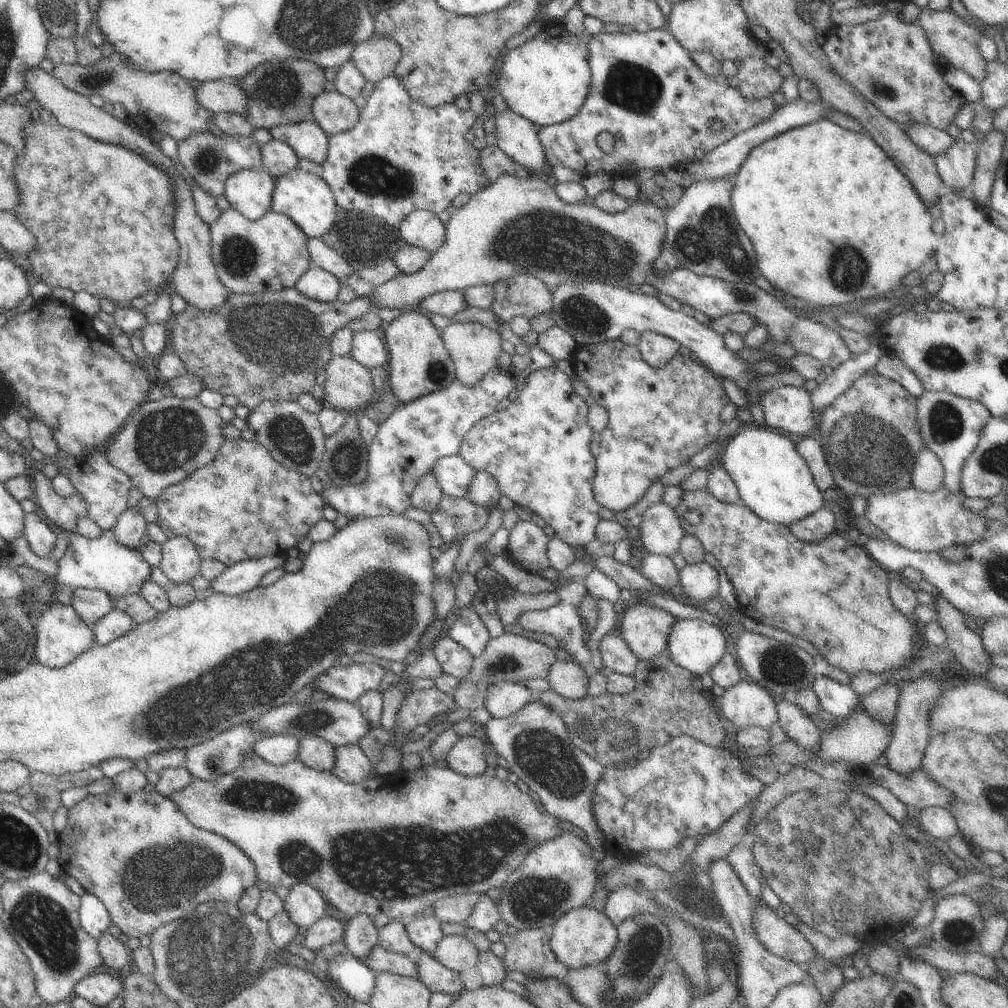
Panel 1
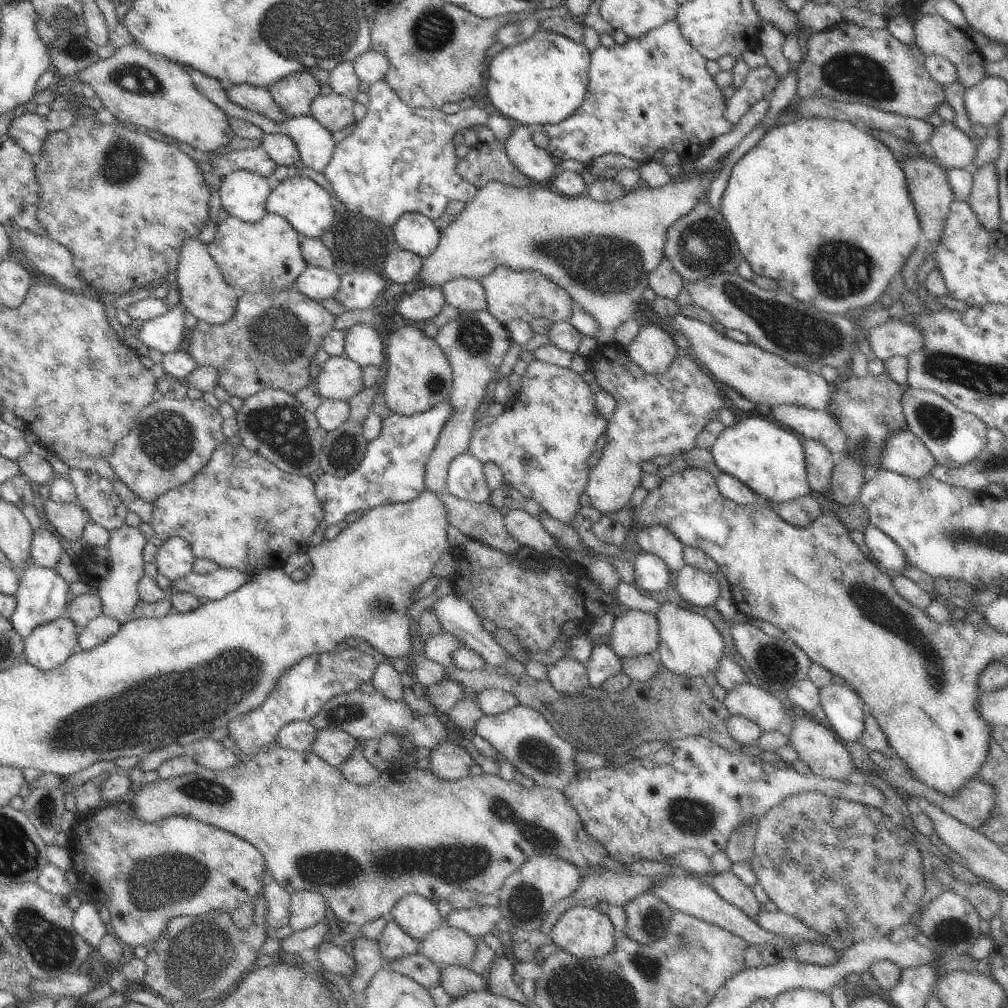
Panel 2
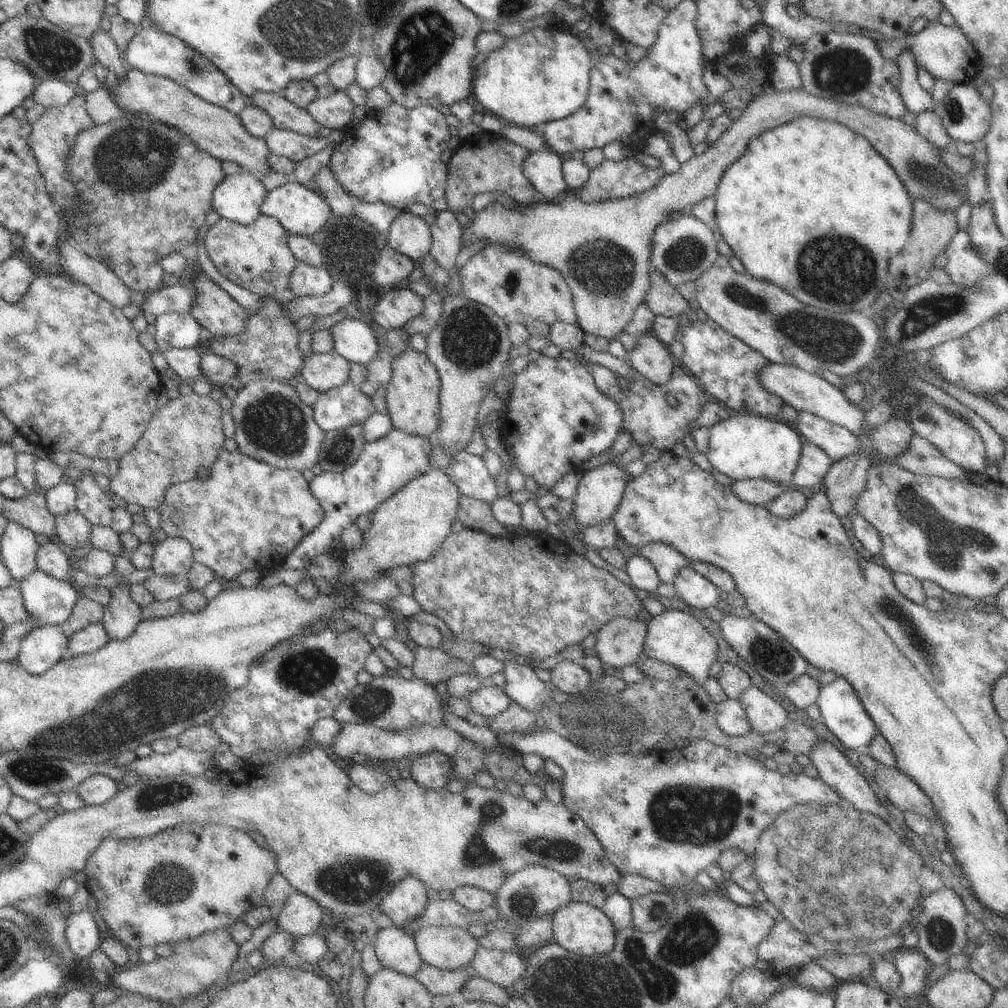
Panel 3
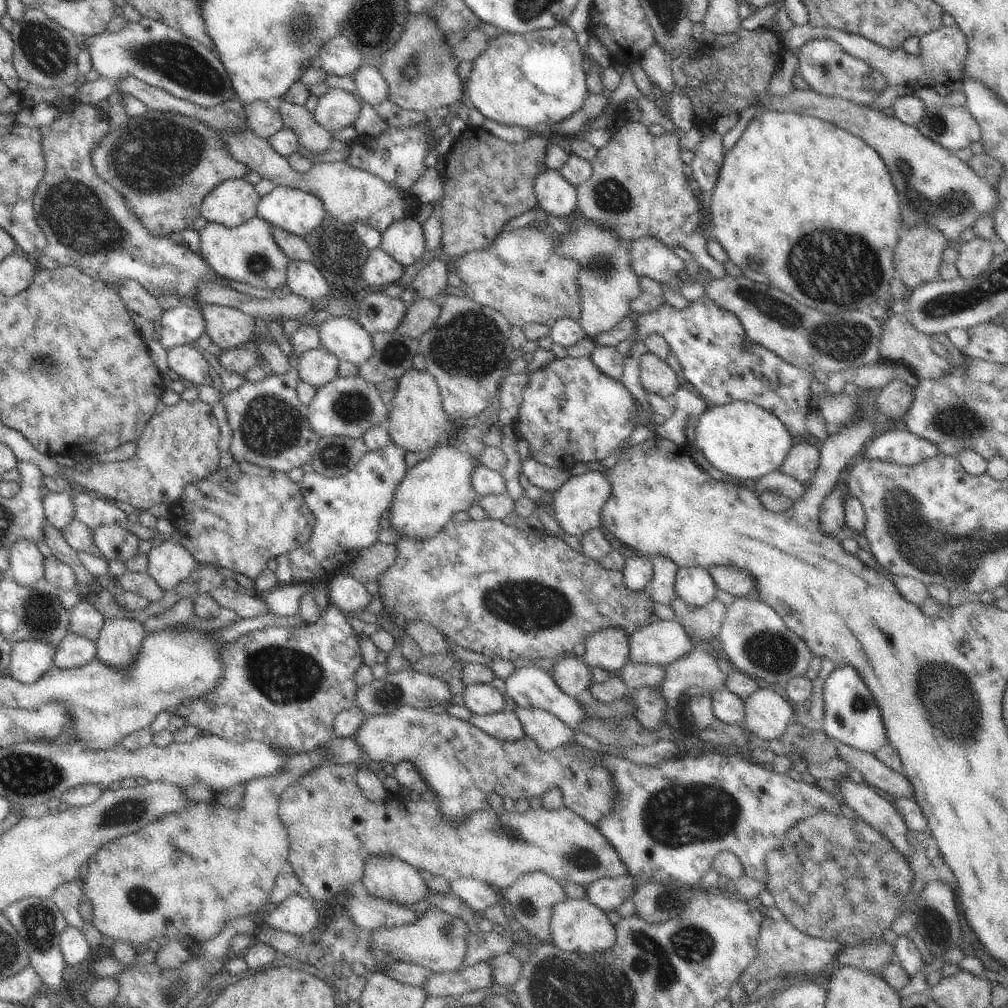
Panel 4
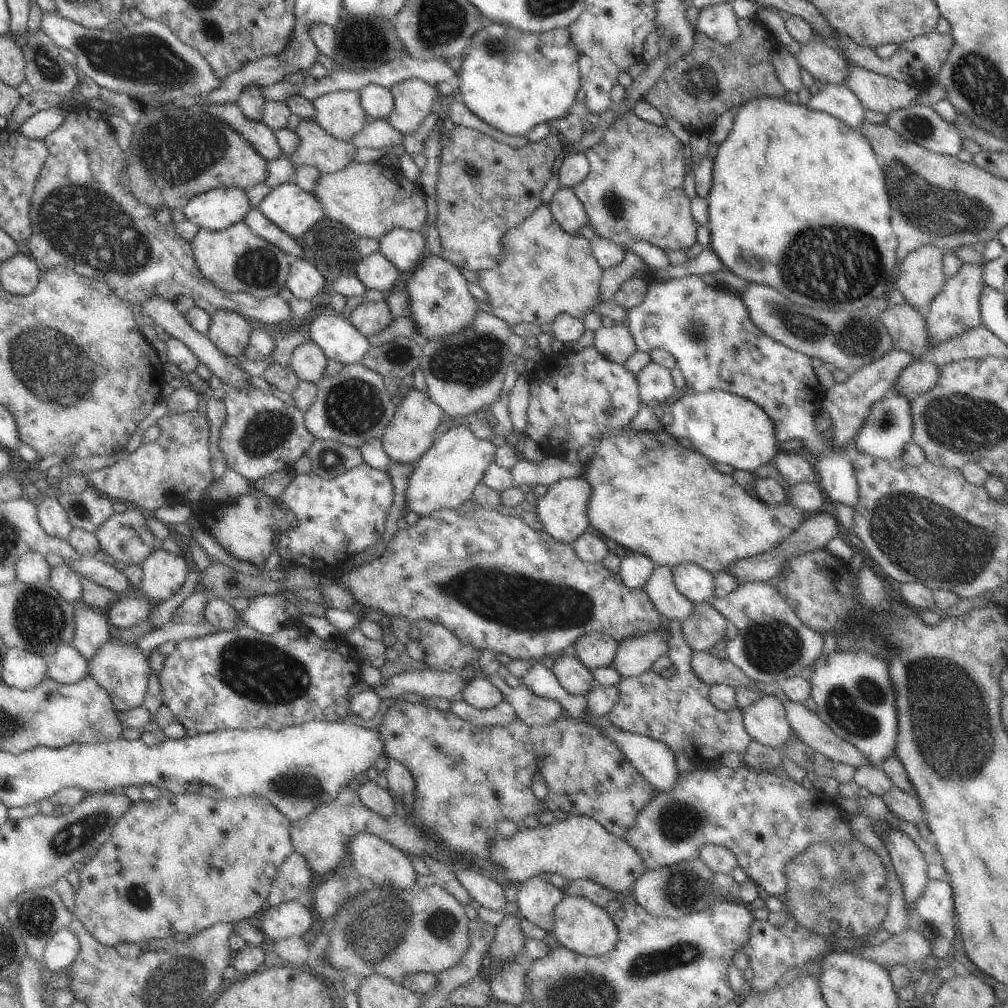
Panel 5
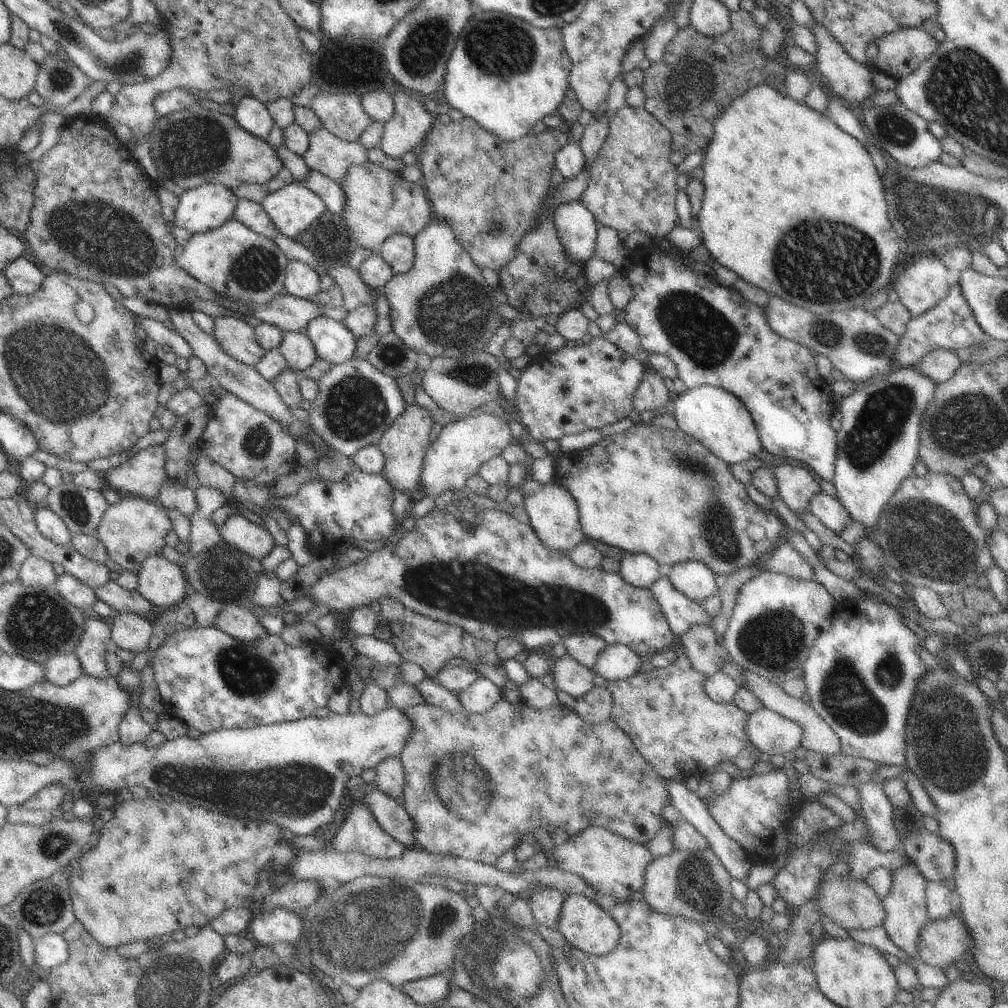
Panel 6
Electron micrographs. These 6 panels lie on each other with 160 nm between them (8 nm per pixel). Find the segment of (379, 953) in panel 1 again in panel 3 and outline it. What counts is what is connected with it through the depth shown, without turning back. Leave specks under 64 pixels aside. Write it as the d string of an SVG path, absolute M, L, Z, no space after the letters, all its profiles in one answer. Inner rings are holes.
M424 963L413 978L418 980L433 996L446 996L461 991L473 973L466 967L448 971Z

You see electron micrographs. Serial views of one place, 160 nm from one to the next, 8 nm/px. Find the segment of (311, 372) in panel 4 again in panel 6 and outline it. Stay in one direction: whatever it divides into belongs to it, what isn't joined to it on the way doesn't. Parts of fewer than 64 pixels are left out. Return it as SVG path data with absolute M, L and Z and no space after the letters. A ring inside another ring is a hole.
M285 332L279 349L293 371L305 371L319 358L314 343L305 332Z

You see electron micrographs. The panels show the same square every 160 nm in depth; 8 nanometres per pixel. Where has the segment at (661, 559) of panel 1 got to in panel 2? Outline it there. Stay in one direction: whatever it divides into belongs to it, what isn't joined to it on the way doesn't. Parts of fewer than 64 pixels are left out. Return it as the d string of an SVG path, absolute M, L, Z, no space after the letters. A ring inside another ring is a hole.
M640 554L633 559L634 578L641 591L660 592L669 586L670 568L664 560L649 554Z

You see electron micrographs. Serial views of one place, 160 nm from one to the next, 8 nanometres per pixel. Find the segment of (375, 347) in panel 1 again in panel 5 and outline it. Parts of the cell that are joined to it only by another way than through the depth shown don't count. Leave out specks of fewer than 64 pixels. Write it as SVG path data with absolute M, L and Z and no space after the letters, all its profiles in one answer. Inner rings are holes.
M342 315L318 316L307 330L328 360L342 365L361 363L371 350L368 339Z

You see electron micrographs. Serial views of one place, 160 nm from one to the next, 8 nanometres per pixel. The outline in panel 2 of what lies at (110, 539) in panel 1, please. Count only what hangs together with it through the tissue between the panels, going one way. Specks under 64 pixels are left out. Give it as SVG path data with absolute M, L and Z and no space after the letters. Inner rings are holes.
M109 545L103 547L85 549L82 554L75 557L74 566L82 581L94 586L96 590L99 584L111 571L111 554ZM32 565L24 574L19 575L19 587L15 594L17 603L11 616L14 628L26 638L37 626L50 622L56 617L65 616L71 595L69 583L53 568Z

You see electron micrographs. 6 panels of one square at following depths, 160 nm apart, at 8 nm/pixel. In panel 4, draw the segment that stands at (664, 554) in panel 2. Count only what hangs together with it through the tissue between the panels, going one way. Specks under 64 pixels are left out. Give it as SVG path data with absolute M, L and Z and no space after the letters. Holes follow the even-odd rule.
M662 554L651 556L653 565L653 576L647 589L649 597L656 603L663 605L671 604L676 599L675 577L678 566Z

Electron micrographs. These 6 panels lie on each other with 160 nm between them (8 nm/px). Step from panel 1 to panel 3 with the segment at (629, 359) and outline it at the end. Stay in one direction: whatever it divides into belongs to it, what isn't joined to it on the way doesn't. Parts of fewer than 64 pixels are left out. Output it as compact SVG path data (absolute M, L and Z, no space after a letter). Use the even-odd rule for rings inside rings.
M680 365L675 366L670 382L664 386L652 384L635 369L632 370L632 376L627 385L628 390L618 399L620 408L624 412L622 429L630 432L633 444L642 446L649 442L659 450L667 452L673 450L686 435L692 434L690 426L702 414L704 404L711 399L696 378L686 370L682 370ZM614 463L590 470L578 483L572 517L581 528L606 522L620 505L629 482L624 468Z

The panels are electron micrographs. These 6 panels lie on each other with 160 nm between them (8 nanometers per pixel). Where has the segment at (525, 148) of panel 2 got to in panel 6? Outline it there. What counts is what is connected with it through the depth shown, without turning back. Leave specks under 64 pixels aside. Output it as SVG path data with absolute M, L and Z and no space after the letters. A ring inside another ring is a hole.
M580 200L558 207L555 210L555 225L563 249L571 261L581 263L592 258L600 224Z

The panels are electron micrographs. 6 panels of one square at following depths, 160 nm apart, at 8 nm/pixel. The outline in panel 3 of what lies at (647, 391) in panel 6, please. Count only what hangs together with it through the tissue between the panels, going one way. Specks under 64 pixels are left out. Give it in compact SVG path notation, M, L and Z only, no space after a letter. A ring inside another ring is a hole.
M650 331L640 335L638 346L630 352L627 360L646 380L658 386L670 382L676 364L669 348Z

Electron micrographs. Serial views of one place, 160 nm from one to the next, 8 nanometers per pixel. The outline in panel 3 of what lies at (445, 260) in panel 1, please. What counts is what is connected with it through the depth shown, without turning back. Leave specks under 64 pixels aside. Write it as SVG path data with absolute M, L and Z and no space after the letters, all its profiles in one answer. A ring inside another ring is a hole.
M803 89L788 90L788 92L771 90L755 95L748 102L746 108L742 110L742 115L738 119L732 120L728 130L718 138L714 146L709 146L700 156L692 156L690 160L681 164L680 170L674 172L674 174L664 176L654 188L646 190L644 194L622 198L622 200L608 200L592 204L582 202L576 193L567 193L556 199L556 202L546 202L538 196L535 202L528 206L518 205L522 212L516 212L512 208L504 208L500 202L492 202L486 208L482 208L480 212L475 212L470 226L463 229L461 247L472 246L476 242L482 242L482 238L484 238L484 242L488 242L489 245L500 242L506 248L516 246L532 262L538 262L560 270L566 278L569 290L572 292L574 312L577 318L576 324L584 333L612 341L632 322L634 313L638 310L638 306L644 303L644 298L648 293L650 287L649 275L651 274L648 264L650 264L650 246L652 246L654 230L658 226L668 223L668 220L670 220L668 216L672 212L690 210L698 202L714 197L724 172L728 170L728 166L732 166L744 154L744 150L748 148L752 138L761 136L797 117L834 120L834 122L840 122L840 124L848 126L848 129L852 132L864 136L874 150L888 160L888 164L894 168L896 176L900 178L902 186L912 200L924 198L924 200L932 203L936 210L952 210L952 212L956 212L958 206L964 204L964 200L968 200L966 178L946 166L946 162L943 160L944 150L934 146L932 142L928 142L924 136L920 136L915 126L906 124L900 118L876 114L876 112L867 110L862 106L851 106L836 100L825 100L809 94Z

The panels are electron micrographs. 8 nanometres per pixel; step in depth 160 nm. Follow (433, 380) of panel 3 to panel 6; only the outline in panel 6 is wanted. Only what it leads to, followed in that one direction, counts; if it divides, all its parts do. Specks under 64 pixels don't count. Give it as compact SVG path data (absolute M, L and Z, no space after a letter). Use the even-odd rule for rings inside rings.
M412 405L406 407L404 412L384 431L378 444L386 457L382 476L393 486L393 490L398 489L410 493L420 486L425 454L431 445L428 438L430 438L433 423L428 409Z

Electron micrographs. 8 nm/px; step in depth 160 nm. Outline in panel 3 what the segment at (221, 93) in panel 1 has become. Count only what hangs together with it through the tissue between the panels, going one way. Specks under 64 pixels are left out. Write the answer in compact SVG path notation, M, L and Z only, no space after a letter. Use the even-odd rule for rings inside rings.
M256 92L248 96L246 103L268 112L272 116L273 129L287 129L310 137L320 130L320 124L312 119L307 109L295 106L281 93Z

